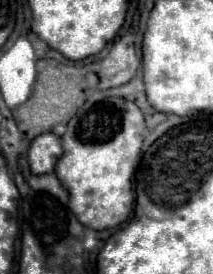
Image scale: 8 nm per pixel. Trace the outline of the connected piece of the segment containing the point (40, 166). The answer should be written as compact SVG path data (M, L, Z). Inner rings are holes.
M52 132L40 134L38 138L32 140L30 152L28 152L28 162L30 162L32 174L36 174L36 176L52 174L56 168L56 160L60 160L62 154L64 152L62 152L58 136L54 136Z

